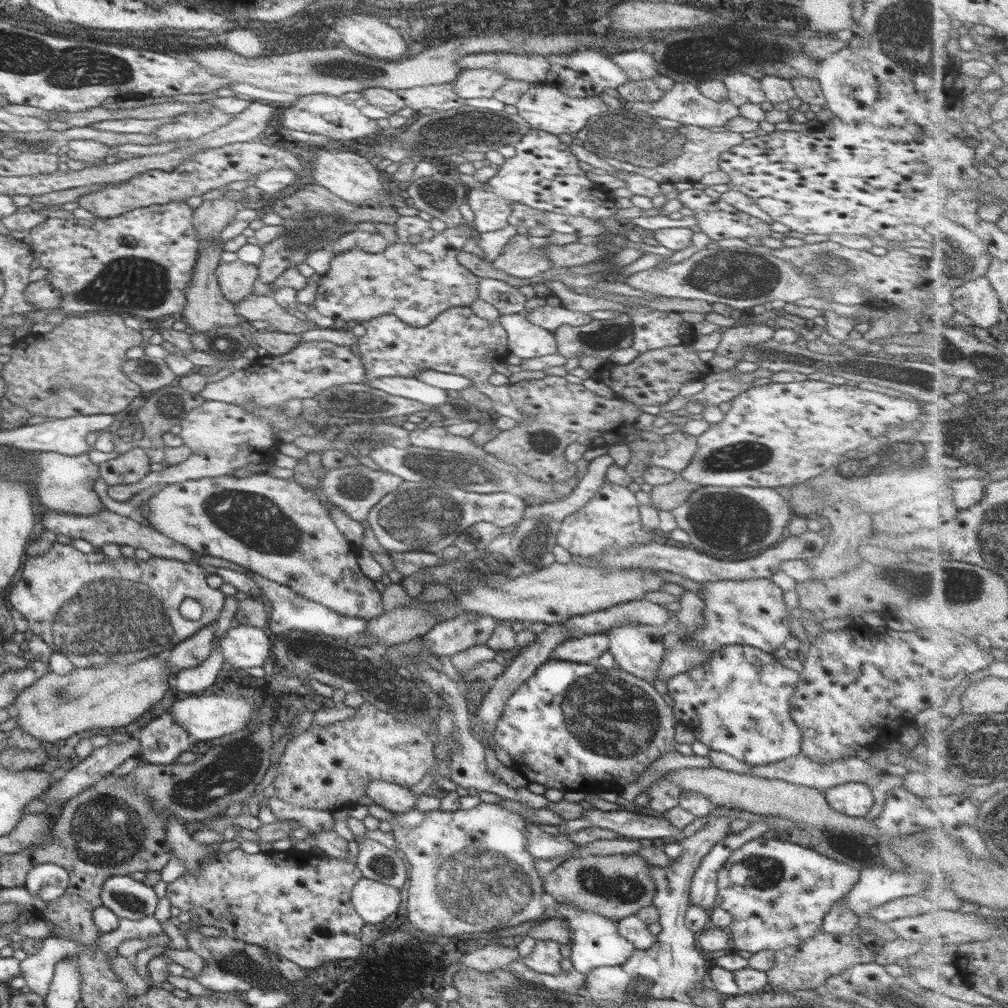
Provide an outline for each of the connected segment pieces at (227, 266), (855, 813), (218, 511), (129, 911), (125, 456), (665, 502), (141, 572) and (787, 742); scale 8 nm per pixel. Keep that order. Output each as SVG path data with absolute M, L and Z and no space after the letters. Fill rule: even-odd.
M236 259L234 262L221 262L214 274L221 295L228 302L236 304L253 294L252 285L257 279L258 269L256 266L244 264Z
M847 782L822 791L826 803L837 812L853 818L864 817L872 805L870 787Z
M265 472L241 480L233 475L219 478L211 476L203 480L164 485L146 502L147 526L199 556L229 560L329 608L339 616L368 621L382 613L379 592L373 581L365 577L357 566L358 548L339 533L329 517L327 507L318 500L315 492L297 484L292 478L276 478Z
M128 875L109 876L101 886L100 899L105 908L127 920L141 920L153 915L158 901L152 887Z
M141 444L99 463L98 476L108 486L142 482L145 475L150 472L149 465L145 447Z
M672 476L667 484L653 486L648 498L656 510L670 511L677 508L697 488L701 488L701 485L689 483L679 476Z
M55 543L41 556L24 560L23 570L12 586L7 602L25 618L29 630L37 634L52 652L63 654L74 668L99 668L103 664L129 664L147 656L162 655L199 628L222 614L225 596L207 586L206 574L195 563L151 557L148 562L134 558L111 559L95 550L84 554L71 545ZM184 598L193 598L201 607L198 620L187 620L177 611Z
M725 645L719 648L716 648L714 651L711 651L711 657L707 661L703 661L701 665L679 673L664 682L667 687L667 694L671 696L673 700L672 714L676 721L684 725L689 731L693 732L695 741L699 741L701 744L707 746L709 751L722 752L725 753L737 761L741 761L746 765L763 765L771 764L773 762L781 761L793 756L796 756L800 753L800 733L799 730L795 727L795 724L792 724L792 721L788 716L788 706L789 699L793 694L795 684L797 684L798 674L793 671L793 669L787 669L774 659L770 653L763 652L758 648L753 648L751 646L745 645Z

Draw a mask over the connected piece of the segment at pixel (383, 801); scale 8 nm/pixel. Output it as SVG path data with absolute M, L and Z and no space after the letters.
M374 781L366 787L365 802L373 803L389 812L407 812L413 808L419 796L387 782Z

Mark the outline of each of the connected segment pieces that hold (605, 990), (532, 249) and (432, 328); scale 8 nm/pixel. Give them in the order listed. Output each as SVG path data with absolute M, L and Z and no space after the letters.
M715 805L711 808L709 820L693 834L680 841L680 854L670 860L670 864L662 867L650 866L648 876L655 884L655 895L651 899L651 905L657 910L661 930L656 934L655 943L646 951L633 951L633 954L623 964L613 966L597 966L585 974L583 994L597 1000L609 1000L615 1004L637 1004L637 1001L647 999L671 999L673 992L688 995L689 991L695 991L695 983L702 985L702 978L708 970L705 968L705 960L701 957L696 944L696 934L687 930L684 925L684 914L689 907L690 882L701 860L708 854L708 850L719 840L728 834L729 820L741 808L727 808L727 806Z
M514 235L510 240L500 243L497 259L493 260L495 270L521 280L540 275L553 266L546 260L542 248L549 244L547 238Z
M451 307L422 328L412 328L392 315L382 315L360 325L364 334L357 338L356 344L367 383L382 377L415 377L423 370L463 376L491 400L499 416L512 418L516 423L521 420L519 410L508 396L508 385L492 386L488 382L494 373L492 362L504 361L509 354L506 332L498 322L479 319L468 307Z

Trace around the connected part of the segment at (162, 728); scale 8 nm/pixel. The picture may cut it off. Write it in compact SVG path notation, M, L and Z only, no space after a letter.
M168 710L156 719L151 720L144 728L141 728L137 741L139 746L138 757L148 764L155 765L172 764L182 752L189 749L191 742L189 736L171 719Z

